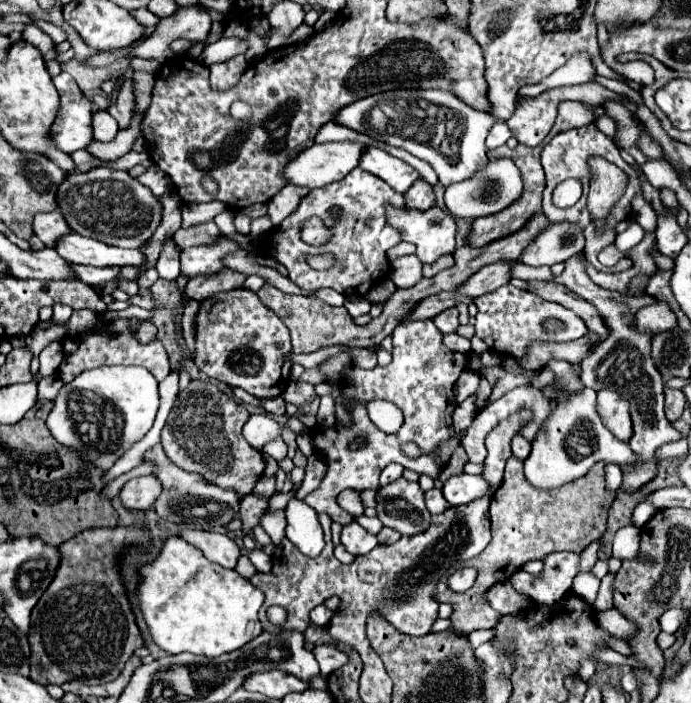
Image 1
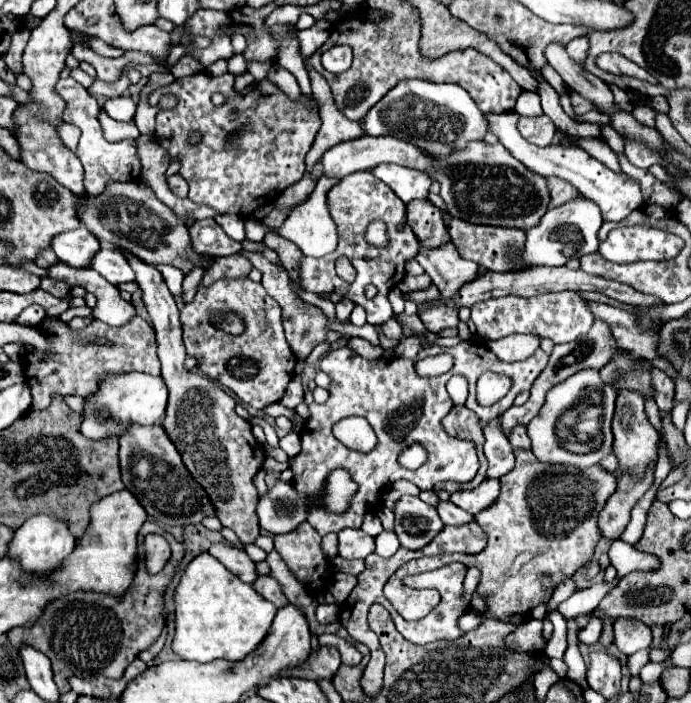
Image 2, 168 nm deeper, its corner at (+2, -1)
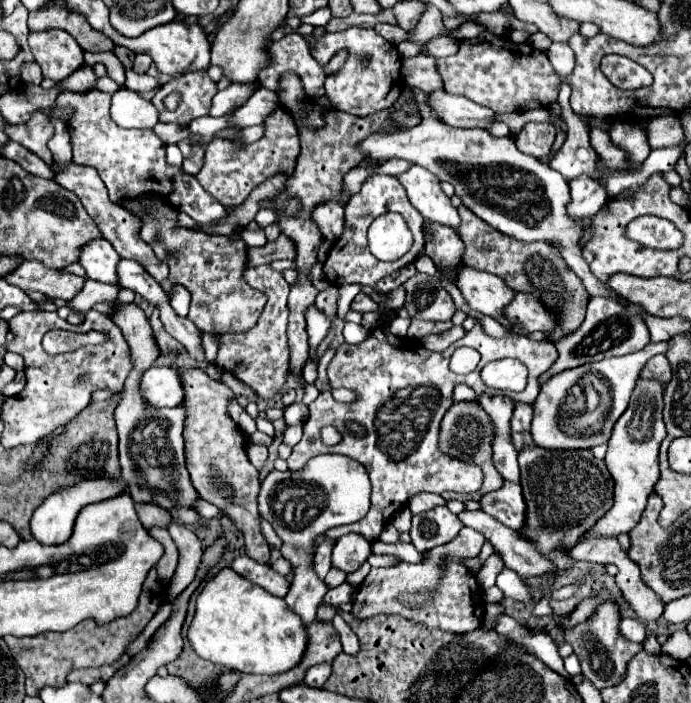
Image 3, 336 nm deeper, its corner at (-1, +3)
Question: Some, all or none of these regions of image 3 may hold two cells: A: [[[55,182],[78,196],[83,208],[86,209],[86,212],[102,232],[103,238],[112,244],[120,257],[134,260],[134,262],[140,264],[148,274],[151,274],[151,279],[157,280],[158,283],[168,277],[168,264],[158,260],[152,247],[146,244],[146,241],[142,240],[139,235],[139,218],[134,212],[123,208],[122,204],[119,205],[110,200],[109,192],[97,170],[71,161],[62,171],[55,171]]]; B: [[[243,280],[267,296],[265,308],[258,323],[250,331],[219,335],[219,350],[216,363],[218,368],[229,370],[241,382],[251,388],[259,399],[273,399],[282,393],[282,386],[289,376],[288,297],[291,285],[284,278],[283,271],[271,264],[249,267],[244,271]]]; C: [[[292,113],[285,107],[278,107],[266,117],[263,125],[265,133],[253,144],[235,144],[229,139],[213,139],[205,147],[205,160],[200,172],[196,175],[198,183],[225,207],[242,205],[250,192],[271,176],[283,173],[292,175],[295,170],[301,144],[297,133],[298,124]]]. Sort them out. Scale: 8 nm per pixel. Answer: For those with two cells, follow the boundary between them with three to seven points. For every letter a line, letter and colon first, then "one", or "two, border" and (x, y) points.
A: one
B: one
C: one

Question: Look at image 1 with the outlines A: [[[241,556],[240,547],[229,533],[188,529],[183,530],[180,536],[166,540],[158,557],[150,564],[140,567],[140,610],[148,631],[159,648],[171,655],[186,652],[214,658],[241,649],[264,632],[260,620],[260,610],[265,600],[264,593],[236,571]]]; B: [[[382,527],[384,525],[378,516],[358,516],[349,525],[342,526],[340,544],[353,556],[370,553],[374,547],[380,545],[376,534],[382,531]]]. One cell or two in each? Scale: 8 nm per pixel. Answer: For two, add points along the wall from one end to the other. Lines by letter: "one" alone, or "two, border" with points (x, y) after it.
A: two, border (179, 536), (194, 544), (210, 560), (235, 570)
B: two, border (354, 520), (365, 528), (375, 534)

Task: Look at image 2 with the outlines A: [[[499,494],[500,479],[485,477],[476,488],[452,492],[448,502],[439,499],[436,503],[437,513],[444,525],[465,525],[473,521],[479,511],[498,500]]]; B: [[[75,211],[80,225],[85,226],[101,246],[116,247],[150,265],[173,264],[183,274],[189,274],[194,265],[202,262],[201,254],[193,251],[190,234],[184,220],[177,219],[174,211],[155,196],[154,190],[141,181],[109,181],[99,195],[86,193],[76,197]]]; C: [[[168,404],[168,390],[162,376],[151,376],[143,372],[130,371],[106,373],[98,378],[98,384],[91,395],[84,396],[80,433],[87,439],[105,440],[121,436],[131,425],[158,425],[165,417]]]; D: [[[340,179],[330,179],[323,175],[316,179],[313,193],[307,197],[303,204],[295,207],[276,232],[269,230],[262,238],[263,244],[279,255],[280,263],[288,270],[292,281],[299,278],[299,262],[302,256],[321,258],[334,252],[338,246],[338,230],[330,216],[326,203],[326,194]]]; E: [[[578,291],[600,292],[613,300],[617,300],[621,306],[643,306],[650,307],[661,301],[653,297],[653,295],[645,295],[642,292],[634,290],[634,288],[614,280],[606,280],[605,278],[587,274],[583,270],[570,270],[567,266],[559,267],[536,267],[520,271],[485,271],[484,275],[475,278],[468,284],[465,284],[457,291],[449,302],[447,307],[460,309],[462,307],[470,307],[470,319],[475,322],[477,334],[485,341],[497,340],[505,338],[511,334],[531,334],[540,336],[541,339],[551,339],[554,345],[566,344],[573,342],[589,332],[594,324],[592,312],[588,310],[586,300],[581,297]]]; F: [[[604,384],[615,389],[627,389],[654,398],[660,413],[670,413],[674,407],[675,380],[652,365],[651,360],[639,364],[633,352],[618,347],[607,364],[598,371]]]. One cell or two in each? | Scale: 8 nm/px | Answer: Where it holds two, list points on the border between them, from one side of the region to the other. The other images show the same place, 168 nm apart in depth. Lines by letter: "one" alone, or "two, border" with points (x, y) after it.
A: two, border (449, 501), (452, 501), (473, 515)
B: one
C: one
D: two, border (275, 232), (292, 241), (304, 255)
E: two, border (577, 291), (561, 290), (528, 297), (492, 297), (475, 302), (470, 307)
F: two, border (655, 367), (651, 371), (651, 383), (655, 390), (654, 399)

